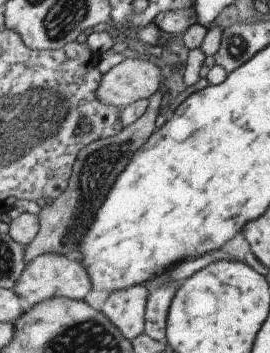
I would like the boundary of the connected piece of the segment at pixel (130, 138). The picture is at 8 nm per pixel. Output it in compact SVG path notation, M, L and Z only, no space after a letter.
M157 90L147 100L148 104L143 114L135 122L125 126L113 136L86 144L85 148L77 154L65 190L49 205L39 208L36 216L39 230L33 236L33 240L25 245L25 252L23 252L25 263L45 252L70 256L76 260L81 258L81 254L77 252L77 244L81 242L81 236L85 236L85 232L89 230L89 224L93 222L95 212L101 206L101 200L105 200L105 194L113 186L113 180L117 178L121 168L125 168L125 164L131 160L132 153L145 144L145 140L151 136L155 128L155 118L163 99Z

